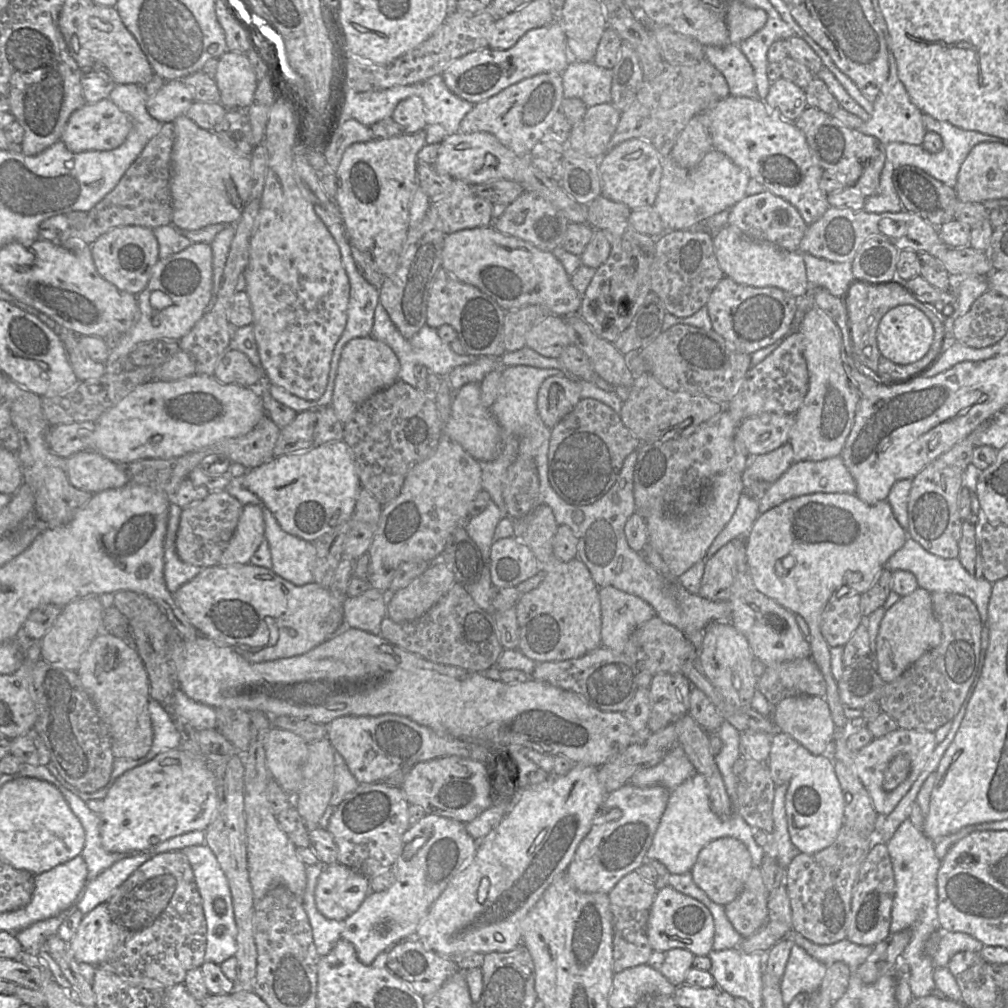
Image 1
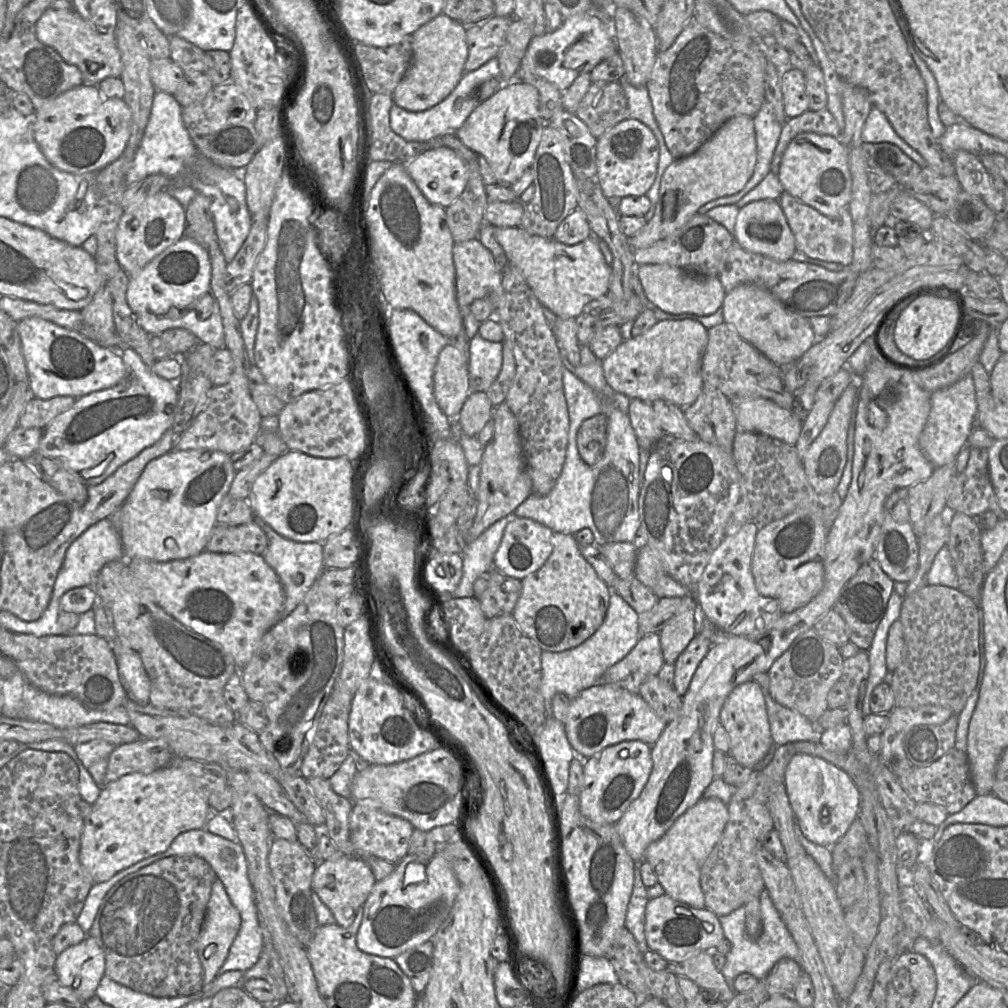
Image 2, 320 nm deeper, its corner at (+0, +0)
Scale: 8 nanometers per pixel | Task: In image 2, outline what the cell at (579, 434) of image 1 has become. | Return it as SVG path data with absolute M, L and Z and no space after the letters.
M595 415L585 420L577 432L577 449L587 465L595 465L604 454L607 438L607 417Z

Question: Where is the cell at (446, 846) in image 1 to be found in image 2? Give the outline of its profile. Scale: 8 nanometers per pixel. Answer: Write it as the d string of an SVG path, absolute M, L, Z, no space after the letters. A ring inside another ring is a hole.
M437 845L437 851L432 857L419 857L408 853L399 863L395 864L392 874L381 881L377 881L372 888L362 908L362 920L356 934L357 947L367 954L395 958L406 950L431 941L439 927L447 919L459 890L460 884L455 877L450 862L440 852L440 846ZM412 863L422 865L425 876L423 881L419 883L405 885L405 872L408 865Z

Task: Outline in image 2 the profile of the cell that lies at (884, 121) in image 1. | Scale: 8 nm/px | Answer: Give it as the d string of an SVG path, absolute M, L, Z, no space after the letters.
M826 107L818 111L807 110L799 116L787 119L782 125L780 137L773 153L770 166L772 173L778 173L785 149L791 140L802 132L830 135L841 142L843 131Z

